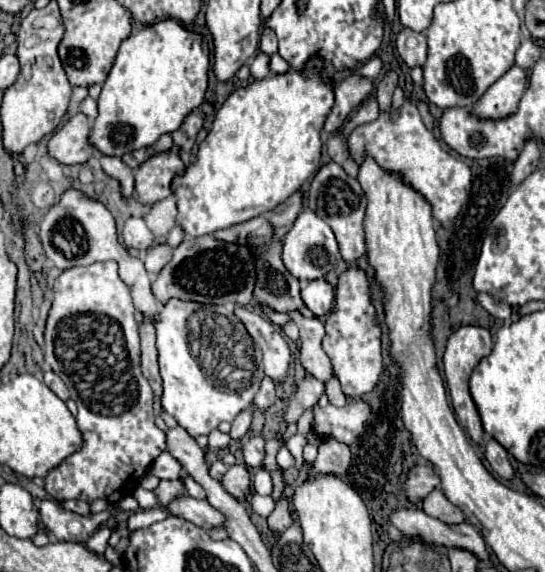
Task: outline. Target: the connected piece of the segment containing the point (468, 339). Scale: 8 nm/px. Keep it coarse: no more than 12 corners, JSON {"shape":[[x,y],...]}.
{"shape":[[462,325],[448,337],[444,377],[456,419],[482,441],[468,391],[474,367],[492,351],[492,335]]}

